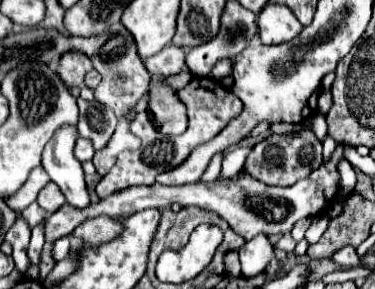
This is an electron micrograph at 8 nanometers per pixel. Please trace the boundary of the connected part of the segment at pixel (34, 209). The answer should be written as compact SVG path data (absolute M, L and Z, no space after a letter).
M32 202L32 204L30 204L22 214L26 216L26 220L28 220L28 224L30 224L30 226L34 226L34 224L38 224L40 220L44 220L44 218L46 218L46 210L42 210L36 202Z

